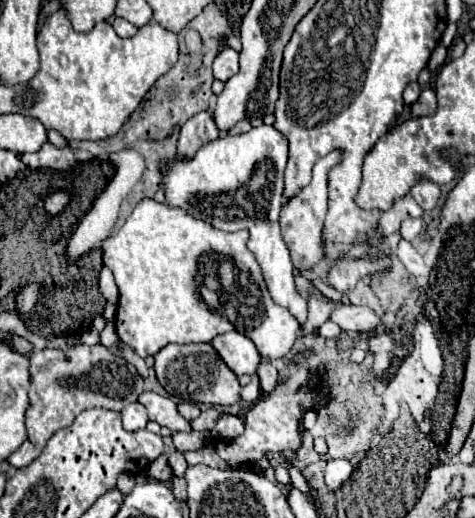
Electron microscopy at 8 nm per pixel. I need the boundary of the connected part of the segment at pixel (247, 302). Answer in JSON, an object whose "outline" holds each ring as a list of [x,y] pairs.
{"outline":[[[144,198],[126,218],[122,228],[102,244],[104,264],[112,270],[120,290],[116,314],[118,340],[132,346],[142,358],[146,358],[154,356],[170,342],[200,344],[210,342],[218,334],[236,330],[256,344],[260,356],[270,360],[284,358],[294,346],[300,324],[290,310],[272,300],[262,270],[246,242],[248,230],[222,232],[212,228],[208,222],[198,222],[184,210],[174,210],[166,204]]]}

